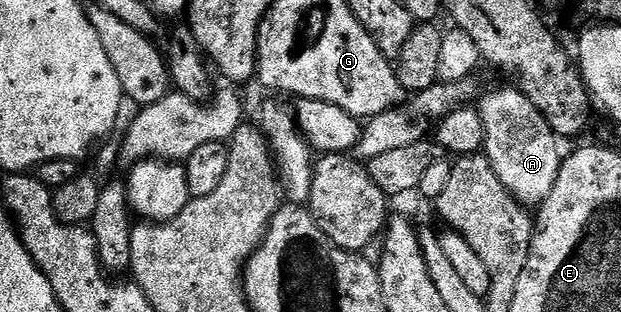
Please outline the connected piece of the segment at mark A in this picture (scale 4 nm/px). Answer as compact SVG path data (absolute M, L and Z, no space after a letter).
M510 87L495 88L478 97L483 148L497 178L501 178L501 186L505 186L505 190L509 190L513 199L524 208L535 210L549 198L549 190L553 190L553 182L557 182L559 168L563 165L564 153L559 152L560 137L555 135L541 110L537 110L518 87Z

